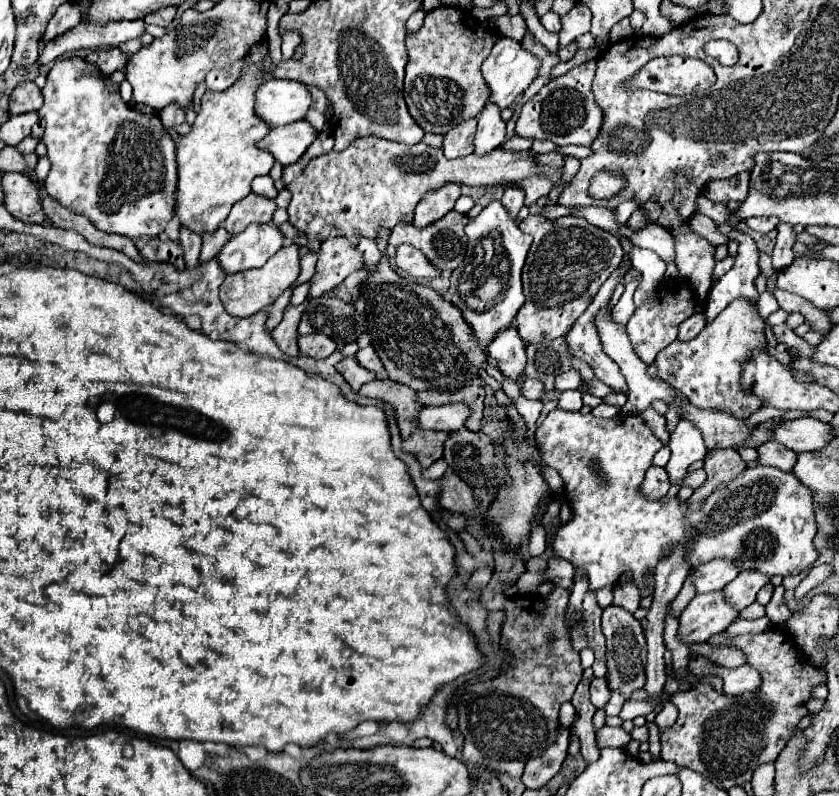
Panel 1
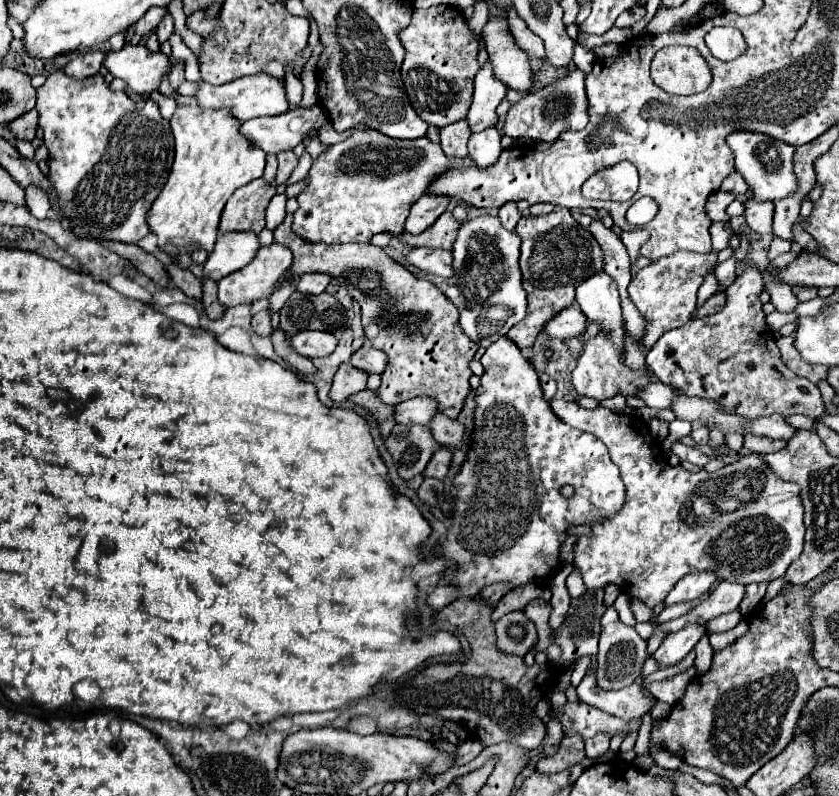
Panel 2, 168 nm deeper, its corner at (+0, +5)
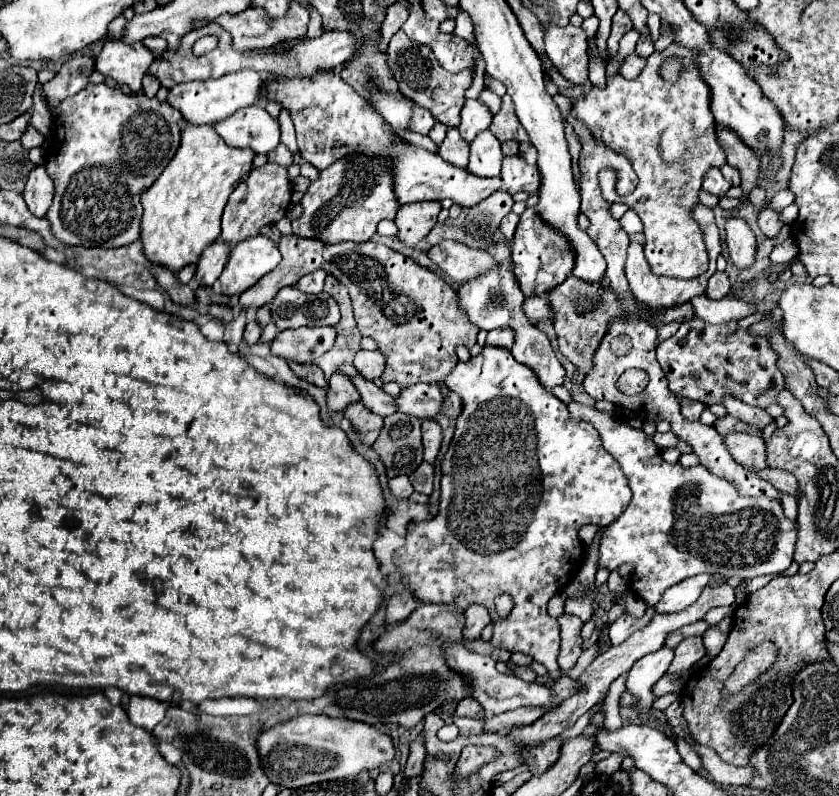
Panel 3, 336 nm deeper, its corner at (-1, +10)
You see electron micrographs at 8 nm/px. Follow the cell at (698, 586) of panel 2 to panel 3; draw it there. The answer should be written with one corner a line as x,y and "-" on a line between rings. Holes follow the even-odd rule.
696,575
696,577
688,577
676,585
672,585
672,589
668,589
668,593
664,593
664,597
654,605
656,613
676,613
686,609
688,605
692,605
696,601
696,597
700,597
704,585
710,581
710,575

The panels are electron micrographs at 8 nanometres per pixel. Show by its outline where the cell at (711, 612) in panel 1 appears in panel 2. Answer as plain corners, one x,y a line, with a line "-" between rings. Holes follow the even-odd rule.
703,622
689,624
689,626
685,626
683,630
669,634
669,636
661,642
661,646
659,646
657,652
653,654
653,658
659,662
661,668
673,666
673,664
679,662
683,656
687,656
687,654
695,648
697,640
699,640
701,636
705,636
705,634
707,634
707,628
705,628

